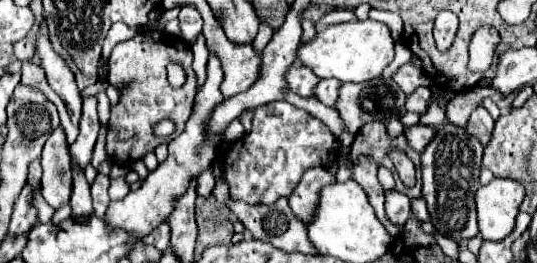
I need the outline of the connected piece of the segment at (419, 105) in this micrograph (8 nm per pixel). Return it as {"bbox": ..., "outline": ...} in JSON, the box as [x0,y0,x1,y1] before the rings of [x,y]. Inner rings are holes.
{"bbox":[405,87,431,115],"outline":[[[419,87],[413,95],[409,95],[409,97],[407,97],[405,109],[407,109],[407,111],[413,111],[413,113],[423,115],[423,113],[427,111],[429,99],[431,99],[431,91],[429,91],[427,87]]]}

